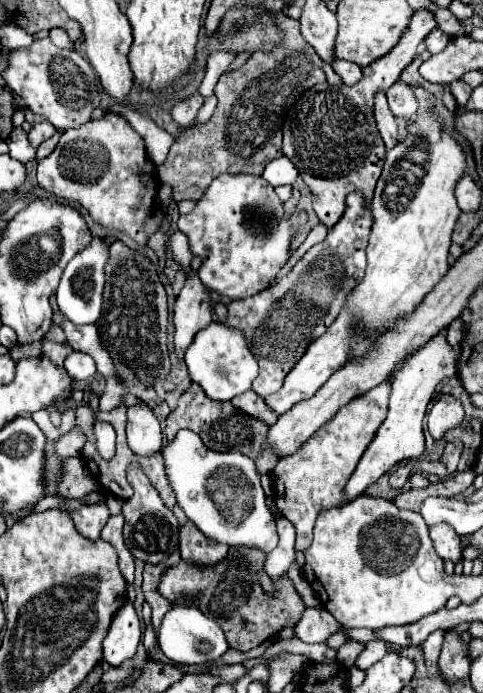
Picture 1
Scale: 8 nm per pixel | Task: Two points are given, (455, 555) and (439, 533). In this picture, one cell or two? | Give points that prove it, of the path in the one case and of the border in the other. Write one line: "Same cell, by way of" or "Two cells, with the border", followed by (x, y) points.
Same cell, by way of (453, 549)

